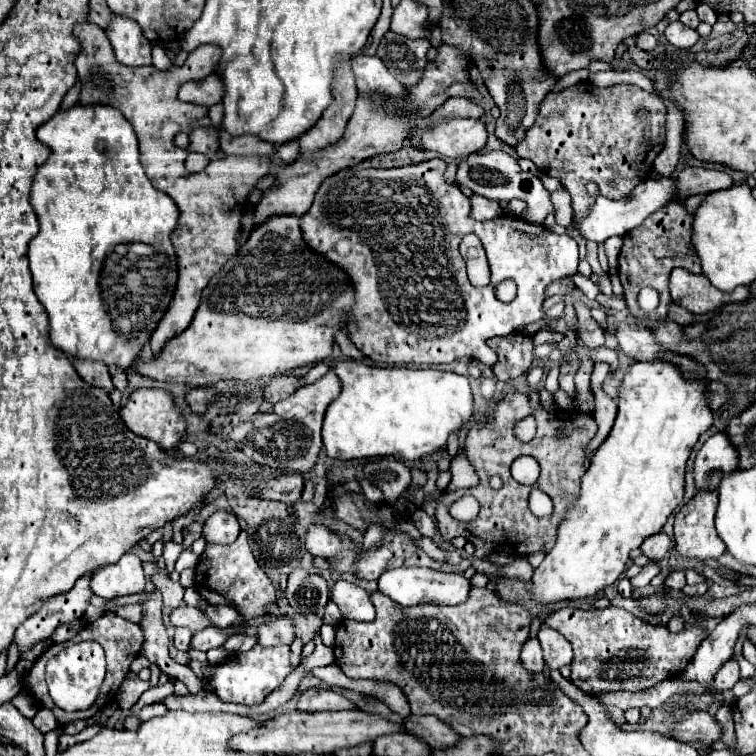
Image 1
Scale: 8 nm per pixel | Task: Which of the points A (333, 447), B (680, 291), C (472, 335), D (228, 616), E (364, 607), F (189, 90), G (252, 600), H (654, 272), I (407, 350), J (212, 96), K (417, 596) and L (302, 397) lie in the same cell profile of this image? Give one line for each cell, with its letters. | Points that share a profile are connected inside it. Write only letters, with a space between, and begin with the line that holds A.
A
B
C I
D
E
F J
G
H
K
L

